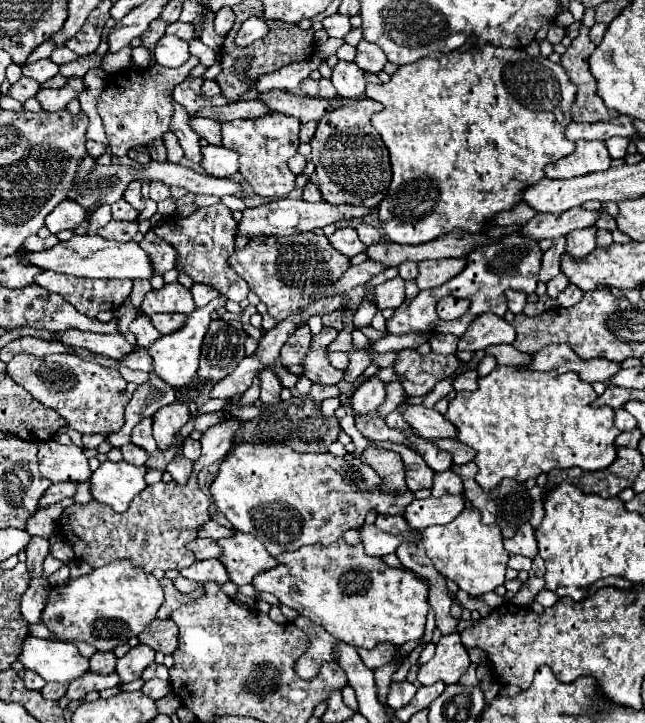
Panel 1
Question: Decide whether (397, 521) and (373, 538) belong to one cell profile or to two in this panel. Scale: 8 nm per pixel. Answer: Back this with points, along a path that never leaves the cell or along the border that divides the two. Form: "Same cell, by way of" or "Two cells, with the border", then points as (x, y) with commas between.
Two cells, with the border (375, 524), (380, 530), (382, 530), (382, 532), (387, 532), (391, 535), (402, 535), (404, 532), (412, 531)

